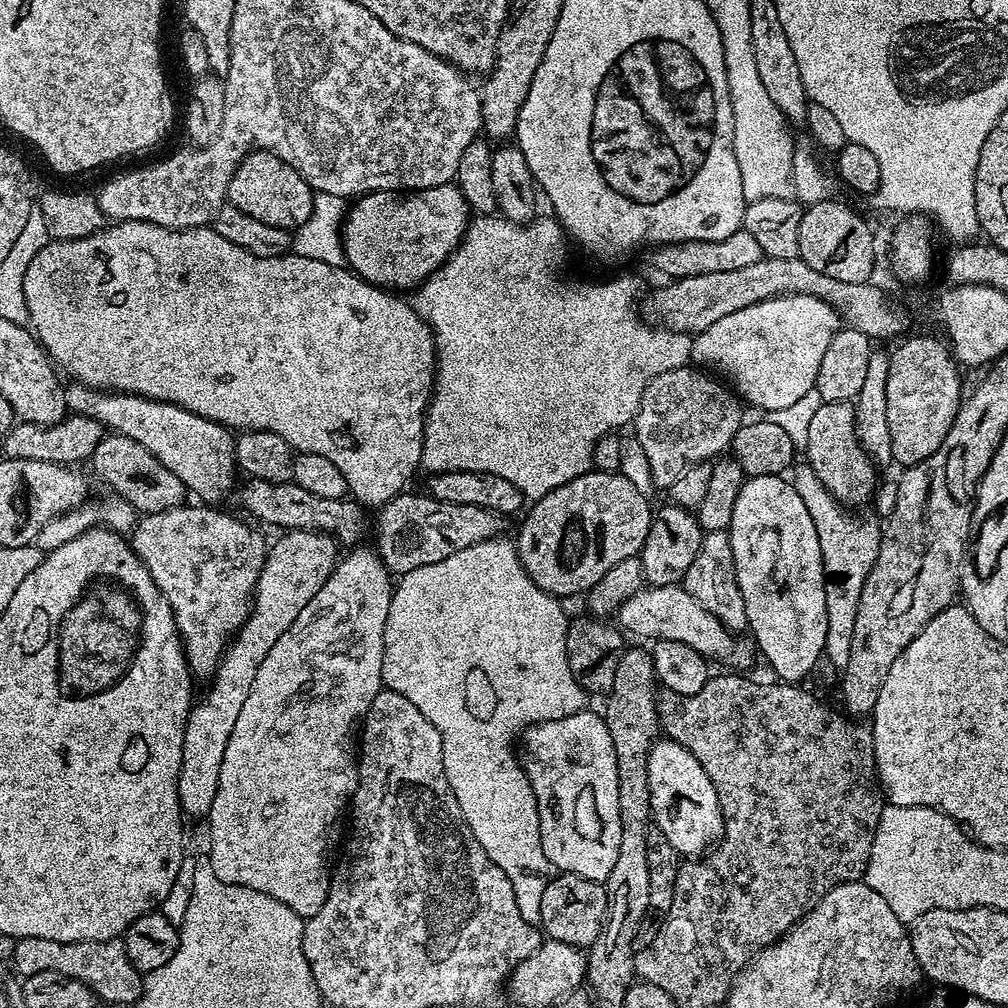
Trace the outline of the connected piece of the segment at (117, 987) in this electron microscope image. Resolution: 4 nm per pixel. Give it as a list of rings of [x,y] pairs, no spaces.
[[[19,938],[10,961],[17,977],[42,974],[42,970],[54,970],[66,978],[74,978],[96,995],[97,1001],[108,1004],[135,1005],[144,989],[142,973],[130,962],[123,939],[102,942],[54,942],[50,938]]]

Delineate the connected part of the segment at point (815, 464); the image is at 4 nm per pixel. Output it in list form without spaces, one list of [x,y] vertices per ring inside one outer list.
[[[822,403],[810,421],[806,462],[821,479],[825,490],[841,506],[864,504],[876,488],[877,465],[864,452],[855,430],[855,407],[851,403]]]

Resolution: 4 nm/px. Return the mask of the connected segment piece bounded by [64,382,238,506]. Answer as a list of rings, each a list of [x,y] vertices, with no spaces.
[[[72,382],[64,389],[66,402],[75,415],[89,416],[115,435],[134,438],[138,446],[146,446],[170,474],[185,484],[187,491],[201,496],[203,503],[216,506],[237,483],[236,442],[233,433],[223,424],[202,418],[177,404],[130,396],[126,392],[102,392],[87,384]]]

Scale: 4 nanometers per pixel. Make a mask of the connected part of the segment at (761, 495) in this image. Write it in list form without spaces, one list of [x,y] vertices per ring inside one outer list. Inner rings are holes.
[[[783,475],[750,476],[745,479],[734,502],[733,518],[726,529],[732,547],[732,565],[738,590],[746,606],[747,631],[755,647],[768,659],[768,664],[784,682],[804,682],[825,655],[826,590],[822,550],[814,521],[798,491]]]

